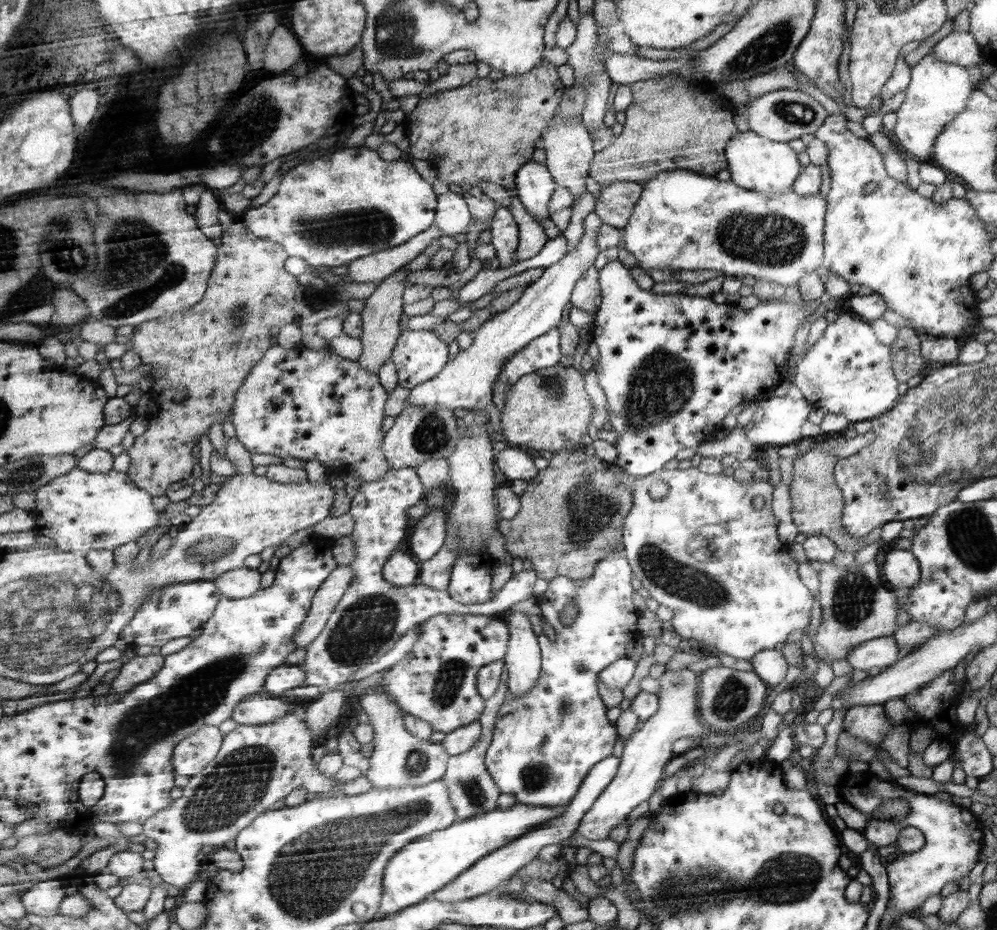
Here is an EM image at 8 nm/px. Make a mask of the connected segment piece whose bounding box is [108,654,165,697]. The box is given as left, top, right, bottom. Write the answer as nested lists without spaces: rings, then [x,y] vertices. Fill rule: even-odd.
[[[135,656],[125,663],[120,670],[120,674],[111,684],[108,694],[110,697],[120,697],[126,692],[130,692],[134,686],[140,686],[154,678],[164,666],[164,656]]]

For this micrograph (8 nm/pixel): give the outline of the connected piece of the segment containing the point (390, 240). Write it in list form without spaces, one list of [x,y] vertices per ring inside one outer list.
[[[364,145],[344,147],[328,156],[298,164],[283,176],[278,192],[259,208],[246,211],[242,221],[250,233],[280,244],[290,256],[306,260],[308,266],[344,266],[370,253],[395,248],[421,235],[436,222],[437,196],[415,170],[411,160],[387,161]]]

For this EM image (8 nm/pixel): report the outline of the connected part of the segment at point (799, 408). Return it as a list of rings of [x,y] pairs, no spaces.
[[[774,395],[758,403],[764,409],[764,415],[746,431],[755,445],[774,447],[798,443],[804,438],[802,427],[813,407],[809,401]]]

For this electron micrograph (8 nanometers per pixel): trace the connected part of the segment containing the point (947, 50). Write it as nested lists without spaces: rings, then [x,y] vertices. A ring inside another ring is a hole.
[[[952,31],[933,47],[933,54],[947,62],[968,68],[981,58],[981,48],[970,31]]]

